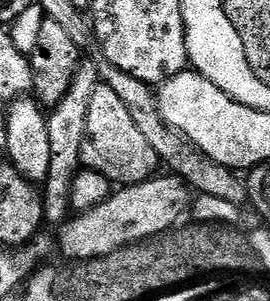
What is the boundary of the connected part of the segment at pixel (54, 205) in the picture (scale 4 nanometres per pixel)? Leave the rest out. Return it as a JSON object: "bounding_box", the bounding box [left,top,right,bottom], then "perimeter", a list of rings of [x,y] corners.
{"bounding_box":[41,60,100,226],"perimeter":[[[90,60],[82,61],[75,71],[73,82],[66,90],[65,98],[54,105],[47,119],[49,130],[49,174],[43,181],[41,195],[43,198],[44,221],[55,226],[64,223],[71,212],[69,195],[71,184],[77,175],[82,160],[80,158],[81,146],[84,144],[85,122],[88,120],[89,103],[93,98],[93,90],[100,83],[96,66]]]}

